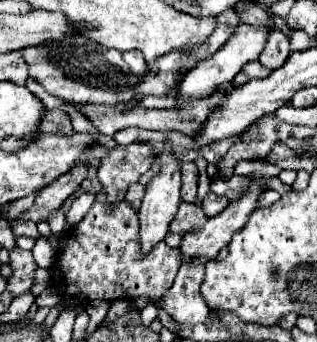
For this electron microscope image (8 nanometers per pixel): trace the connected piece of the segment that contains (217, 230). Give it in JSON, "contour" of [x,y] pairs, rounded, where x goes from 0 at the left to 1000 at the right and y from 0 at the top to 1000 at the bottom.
{"contour":[[[785,520],[792,556],[773,567],[773,579],[729,591],[697,626],[653,637],[647,667],[621,684],[584,684],[571,702],[571,743],[577,766],[603,766],[615,754],[678,760],[691,731],[716,719],[748,673],[773,661],[785,626],[804,614],[811,579],[830,561],[830,526],[823,520]]]}

